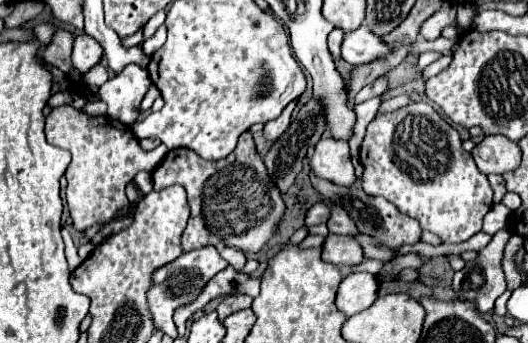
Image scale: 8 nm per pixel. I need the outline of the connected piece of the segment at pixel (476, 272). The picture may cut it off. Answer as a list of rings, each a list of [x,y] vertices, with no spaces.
[[[509,231],[495,233],[493,241],[479,251],[475,261],[465,263],[463,271],[453,277],[453,291],[459,299],[475,299],[481,313],[495,307],[495,299],[507,291],[505,273],[501,267],[503,249],[509,239]]]

